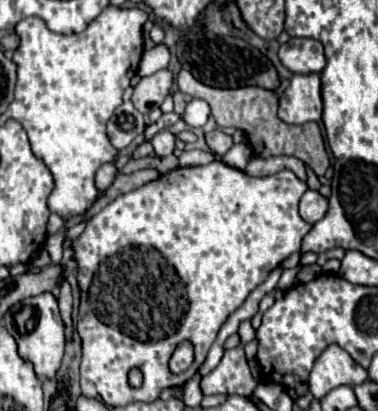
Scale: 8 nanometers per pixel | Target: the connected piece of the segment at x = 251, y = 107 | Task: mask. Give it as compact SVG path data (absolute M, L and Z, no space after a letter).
M181 69L177 73L177 87L183 95L189 95L193 99L203 99L211 105L211 115L215 117L219 127L235 127L245 131L253 151L257 157L275 157L275 155L293 155L307 163L317 177L323 177L323 173L329 167L329 157L325 151L325 141L321 135L321 129L317 123L305 123L305 125L287 125L285 121L279 121L277 107L279 97L283 89L287 87L287 79L281 81L279 91L267 91L261 87L239 87L239 89L215 89L209 85L199 83L189 71Z

